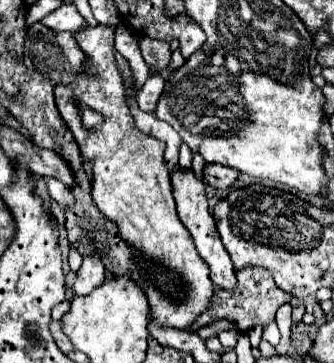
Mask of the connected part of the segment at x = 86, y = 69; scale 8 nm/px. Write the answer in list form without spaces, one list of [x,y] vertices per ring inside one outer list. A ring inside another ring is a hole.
[[[109,25],[85,27],[77,31],[75,41],[85,53],[83,69],[77,81],[69,85],[55,85],[55,105],[79,143],[83,161],[93,165],[93,201],[107,219],[115,221],[121,237],[155,263],[175,271],[183,279],[181,299],[161,295],[159,289],[147,285],[147,299],[151,305],[151,317],[157,325],[191,329],[193,321],[209,307],[213,297],[213,283],[209,279],[207,263],[195,249],[195,243],[177,217],[175,199],[171,191],[171,175],[163,161],[165,143],[135,127],[135,119],[129,113],[127,89],[117,61],[113,55],[115,29]],[[79,105],[85,105],[103,115],[99,127],[87,129],[79,119]]]

